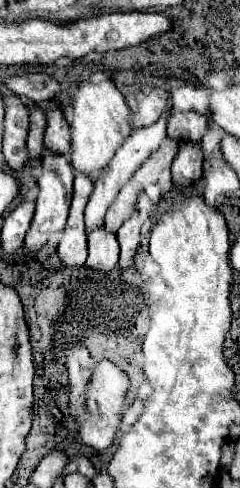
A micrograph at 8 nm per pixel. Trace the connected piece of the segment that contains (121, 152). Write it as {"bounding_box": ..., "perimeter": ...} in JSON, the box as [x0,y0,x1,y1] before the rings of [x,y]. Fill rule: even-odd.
{"bounding_box":[85,101,171,231],"perimeter":[[[167,101],[167,109],[165,109],[165,113],[159,117],[157,123],[147,125],[147,127],[139,127],[139,129],[131,131],[129,137],[123,141],[123,145],[117,149],[115,157],[109,161],[109,165],[107,165],[105,169],[101,169],[101,173],[99,173],[99,177],[97,177],[97,181],[95,181],[95,189],[93,189],[93,193],[91,193],[91,197],[89,197],[89,203],[87,203],[87,207],[85,207],[85,225],[87,225],[87,231],[91,231],[91,229],[95,229],[97,225],[103,223],[105,213],[107,213],[107,207],[113,203],[113,199],[115,199],[115,195],[119,193],[119,189],[131,179],[131,175],[141,167],[141,163],[143,163],[143,161],[161,145],[161,141],[167,137],[167,133],[165,133],[165,123],[167,123],[169,113],[171,113],[171,101]]]}

